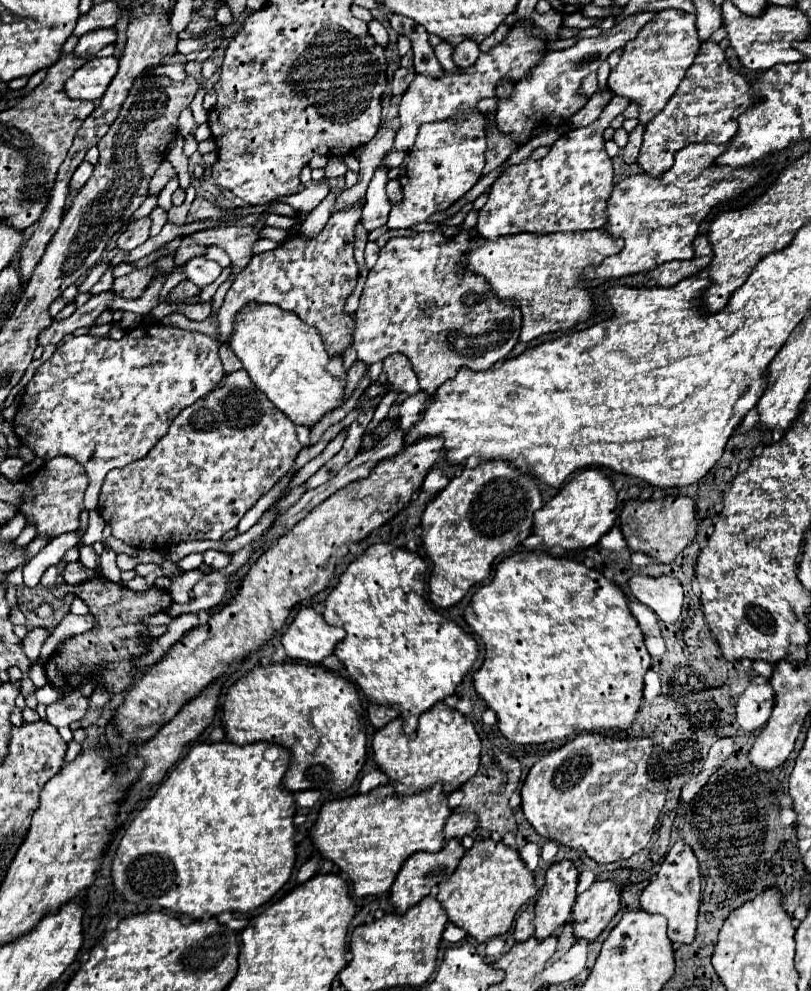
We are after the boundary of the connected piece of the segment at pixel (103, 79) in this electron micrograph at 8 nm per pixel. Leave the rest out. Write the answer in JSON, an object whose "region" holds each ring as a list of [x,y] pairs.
{"region":[[[95,57],[87,61],[81,69],[77,69],[71,79],[67,79],[65,93],[71,99],[87,99],[87,101],[101,99],[115,73],[117,73],[115,57]]]}

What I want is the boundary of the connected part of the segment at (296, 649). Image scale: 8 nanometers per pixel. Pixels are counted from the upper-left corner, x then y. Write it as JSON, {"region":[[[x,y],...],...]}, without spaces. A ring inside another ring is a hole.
{"region":[[[303,607],[285,631],[281,643],[289,659],[321,663],[335,651],[343,637],[343,627],[327,625],[321,613],[317,613],[313,607]]]}

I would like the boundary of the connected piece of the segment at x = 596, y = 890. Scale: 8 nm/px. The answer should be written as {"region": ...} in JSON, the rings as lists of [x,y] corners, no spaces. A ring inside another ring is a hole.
{"region":[[[595,881],[591,889],[581,893],[575,901],[571,913],[575,937],[589,943],[595,941],[617,915],[619,907],[619,887],[613,881]]]}

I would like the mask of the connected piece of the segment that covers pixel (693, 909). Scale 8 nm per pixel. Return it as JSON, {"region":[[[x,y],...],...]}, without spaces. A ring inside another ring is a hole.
{"region":[[[677,841],[665,855],[657,879],[647,885],[641,895],[641,909],[647,913],[661,913],[669,921],[669,939],[673,943],[689,945],[697,935],[697,913],[701,905],[701,873],[693,849],[685,841]]]}

